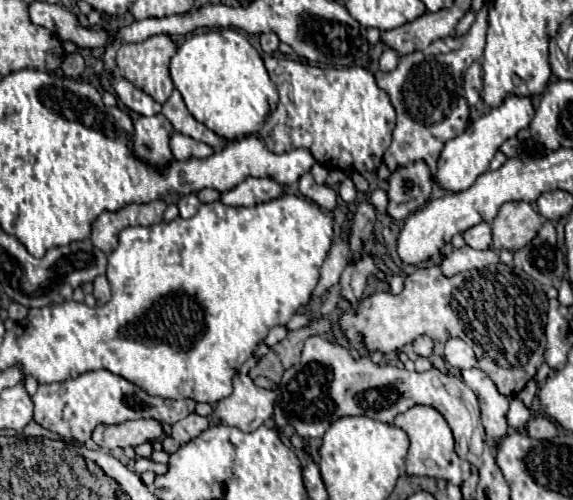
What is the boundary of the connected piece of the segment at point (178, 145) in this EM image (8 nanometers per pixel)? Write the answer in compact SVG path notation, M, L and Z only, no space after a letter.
M180 132L170 134L170 150L174 154L174 160L180 160L180 162L188 158L208 158L214 154L214 150L208 144L198 142Z

